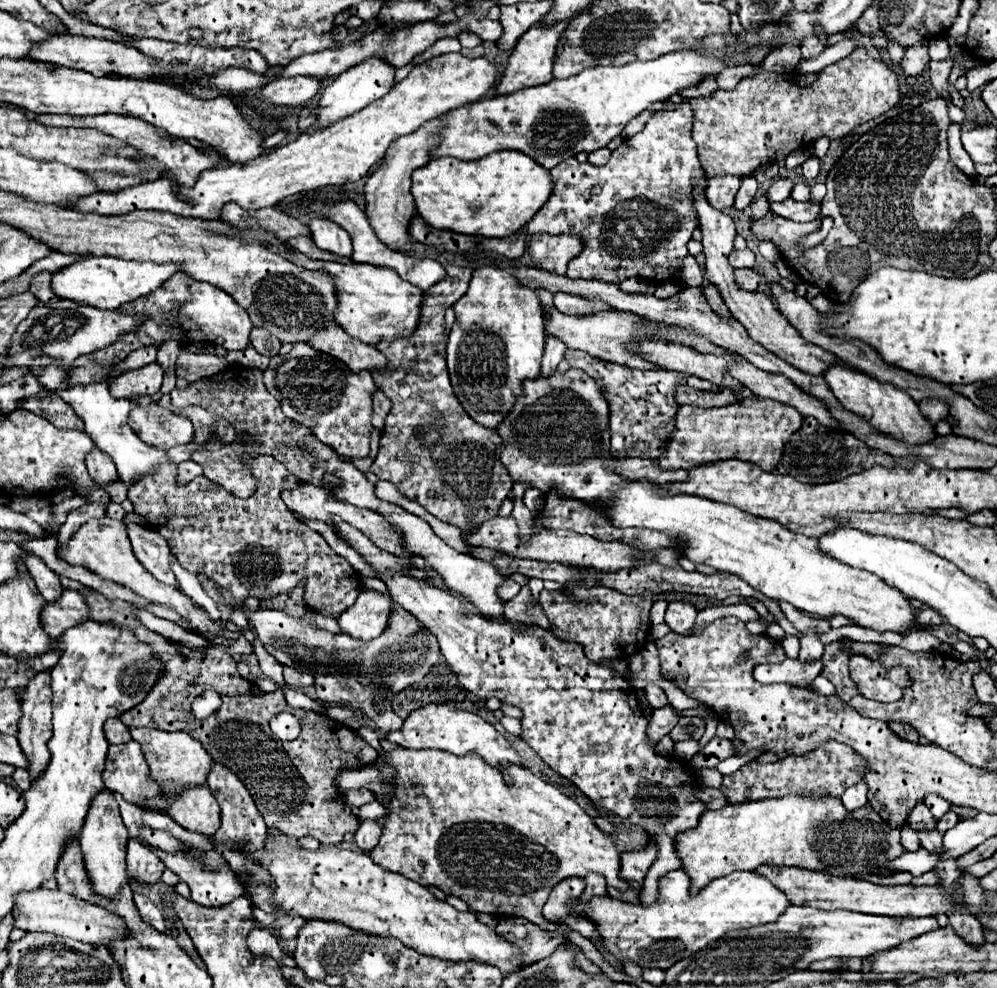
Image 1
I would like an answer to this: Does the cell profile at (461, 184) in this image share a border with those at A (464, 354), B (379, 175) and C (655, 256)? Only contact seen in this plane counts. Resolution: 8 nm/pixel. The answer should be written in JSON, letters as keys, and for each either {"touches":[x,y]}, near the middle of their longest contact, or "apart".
{"A":"apart","B":{"touches":[411,184]},"C":{"touches":[546,200]}}

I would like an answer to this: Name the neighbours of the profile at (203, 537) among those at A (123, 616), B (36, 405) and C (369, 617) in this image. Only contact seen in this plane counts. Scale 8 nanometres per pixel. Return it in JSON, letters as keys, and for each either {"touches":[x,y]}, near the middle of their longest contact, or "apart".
{"A":"apart","B":{"touches":[72,409]},"C":{"touches":[350,605]}}

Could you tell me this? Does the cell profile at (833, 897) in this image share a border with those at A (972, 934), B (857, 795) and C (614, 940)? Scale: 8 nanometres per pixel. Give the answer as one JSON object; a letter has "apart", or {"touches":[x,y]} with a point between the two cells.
{"A":{"touches":[953,908]},"B":"apart","C":{"touches":[774,885]}}

